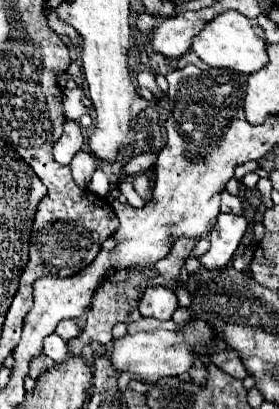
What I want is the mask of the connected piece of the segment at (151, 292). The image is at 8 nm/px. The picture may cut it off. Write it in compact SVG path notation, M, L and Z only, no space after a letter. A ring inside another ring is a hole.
M147 286L139 302L141 316L151 316L157 320L169 320L177 310L177 296L165 286Z

